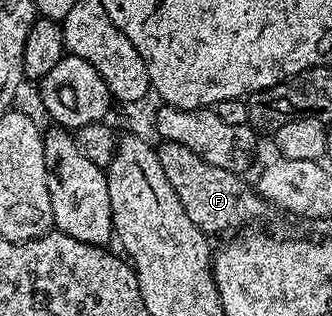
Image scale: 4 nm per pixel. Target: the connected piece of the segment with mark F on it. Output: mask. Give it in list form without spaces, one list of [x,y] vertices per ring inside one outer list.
[[[166,141],[158,144],[161,169],[165,173],[165,181],[173,185],[177,193],[177,201],[189,213],[189,221],[197,225],[208,237],[223,235],[234,227],[243,227],[251,223],[265,208],[264,200],[258,190],[247,188],[243,175],[229,173],[229,169],[221,169],[217,165],[209,165],[193,149],[185,149],[185,145],[177,145]]]

